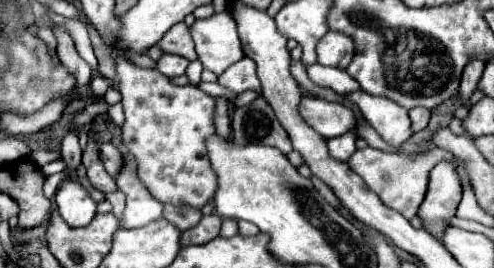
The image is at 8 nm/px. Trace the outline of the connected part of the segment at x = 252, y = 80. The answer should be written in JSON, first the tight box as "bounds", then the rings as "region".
{"bounds":[219,58,259,94],"region":[[[241,58],[237,64],[229,66],[221,76],[219,76],[219,84],[241,94],[245,90],[259,90],[259,78],[255,72],[255,62],[251,58]]]}

